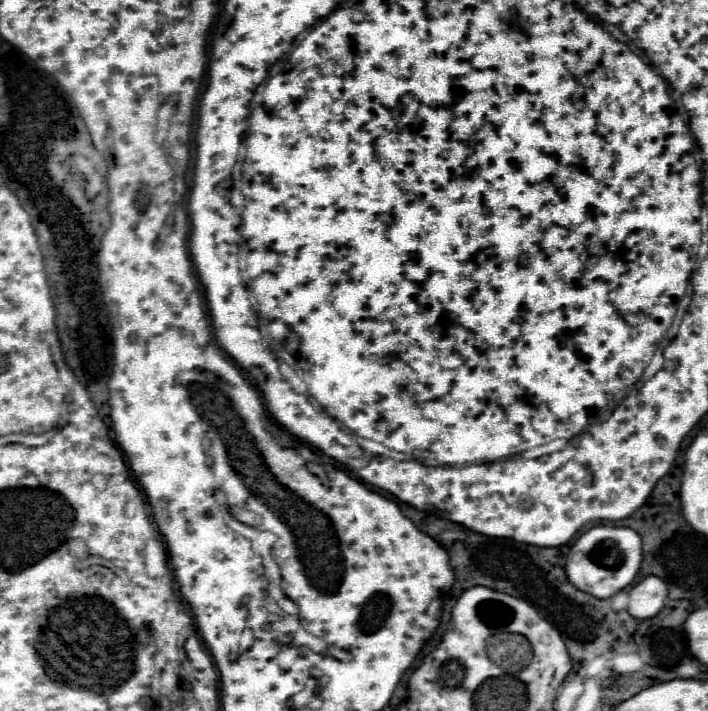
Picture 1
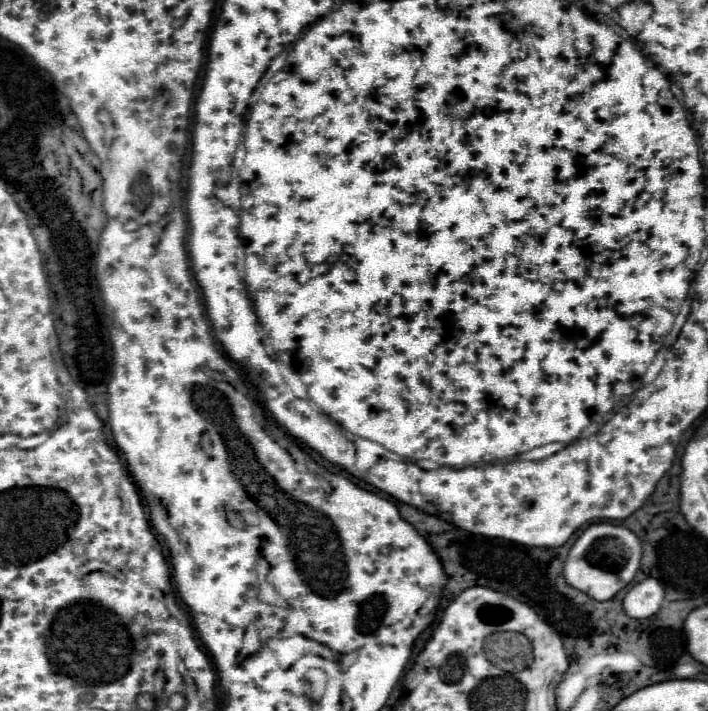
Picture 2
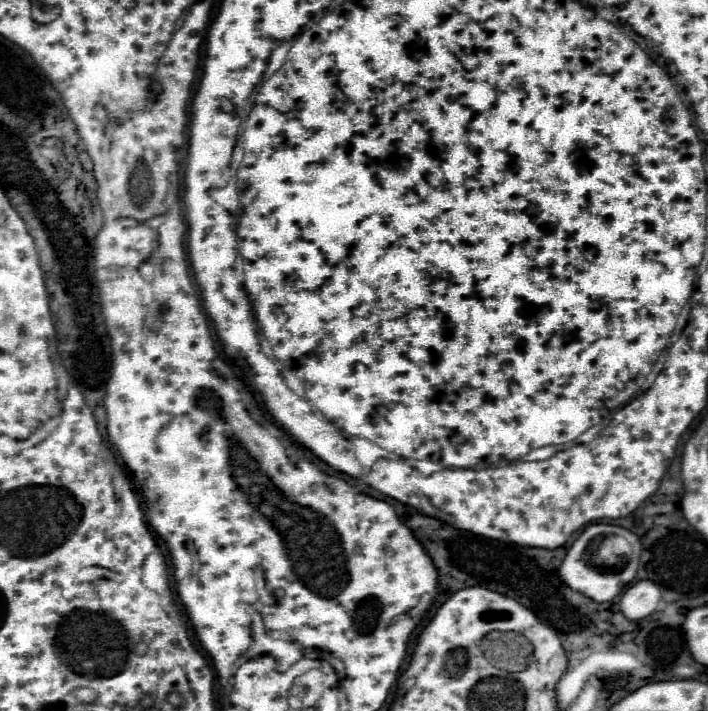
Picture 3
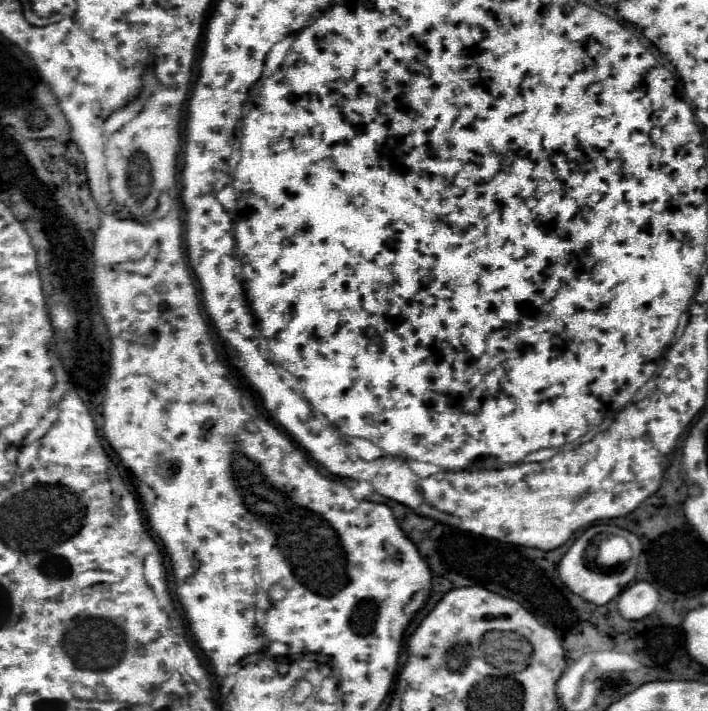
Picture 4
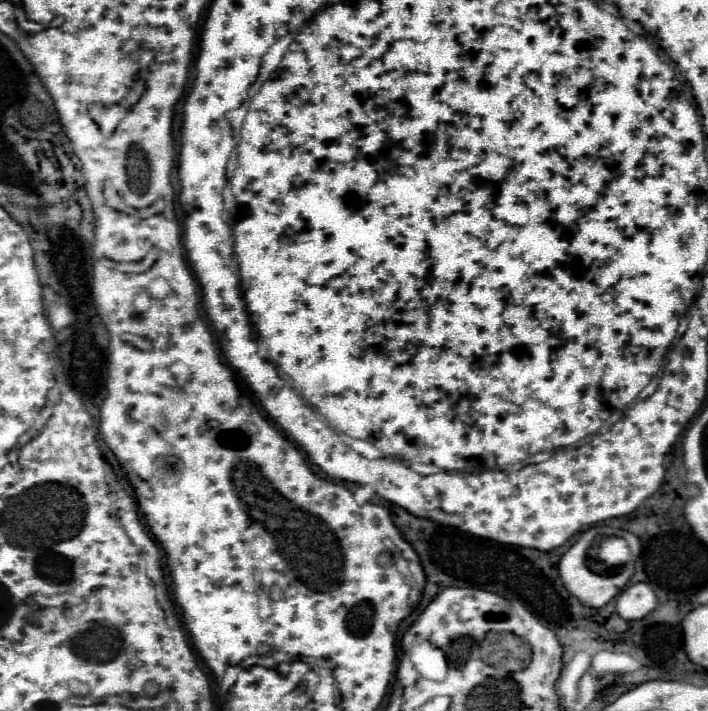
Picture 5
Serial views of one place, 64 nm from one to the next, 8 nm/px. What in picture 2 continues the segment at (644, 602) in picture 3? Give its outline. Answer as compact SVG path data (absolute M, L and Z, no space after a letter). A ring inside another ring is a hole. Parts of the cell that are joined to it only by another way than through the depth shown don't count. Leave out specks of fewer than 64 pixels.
M646 578L638 584L634 584L626 596L624 596L624 612L630 618L642 620L642 618L650 618L652 614L656 614L662 606L664 600L664 588L658 580L654 578Z

